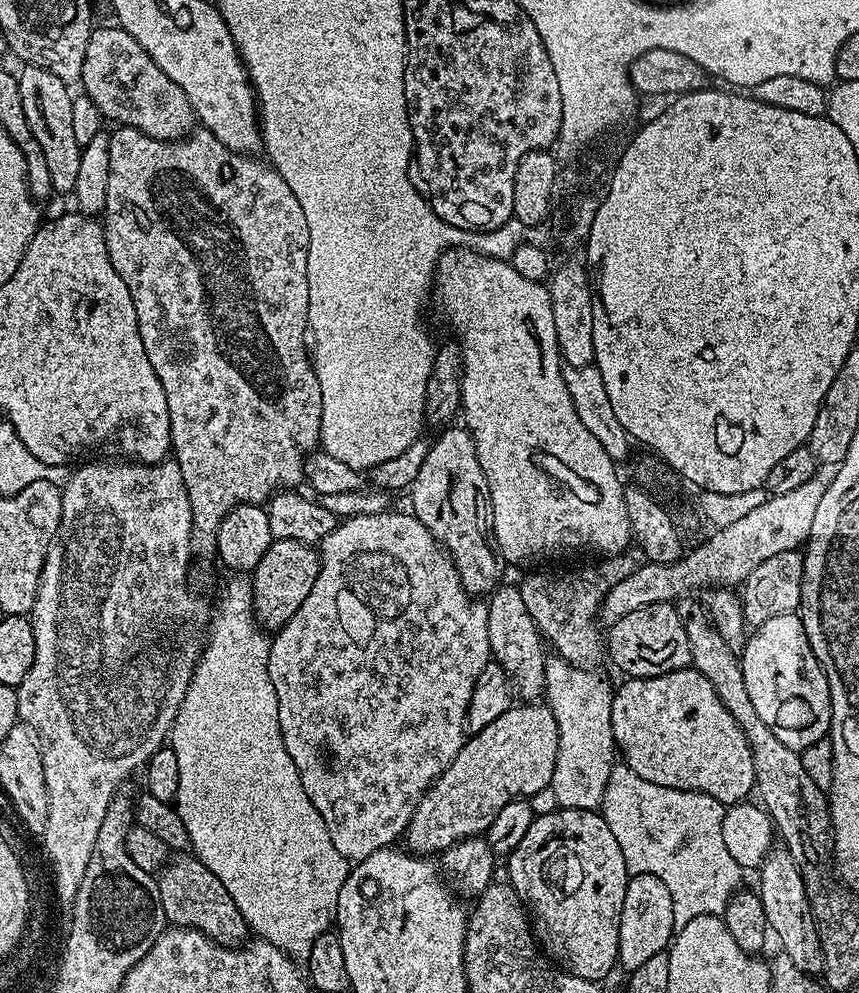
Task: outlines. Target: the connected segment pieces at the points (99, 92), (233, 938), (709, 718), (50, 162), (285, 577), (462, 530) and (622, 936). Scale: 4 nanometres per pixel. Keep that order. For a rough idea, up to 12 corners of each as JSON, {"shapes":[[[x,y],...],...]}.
{"shapes":[[[93,27],[83,95],[159,140],[197,123],[182,86],[124,28]],[[192,854],[158,876],[164,919],[216,944],[249,939],[226,886]],[[697,668],[612,693],[617,749],[658,786],[747,801],[754,758]],[[24,64],[22,110],[50,170],[72,194],[82,149],[73,93],[58,74]],[[273,540],[250,574],[252,610],[280,629],[319,569],[313,545]],[[467,428],[429,443],[410,511],[469,596],[502,580]],[[629,876],[618,964],[632,973],[671,945],[670,890]]]}

